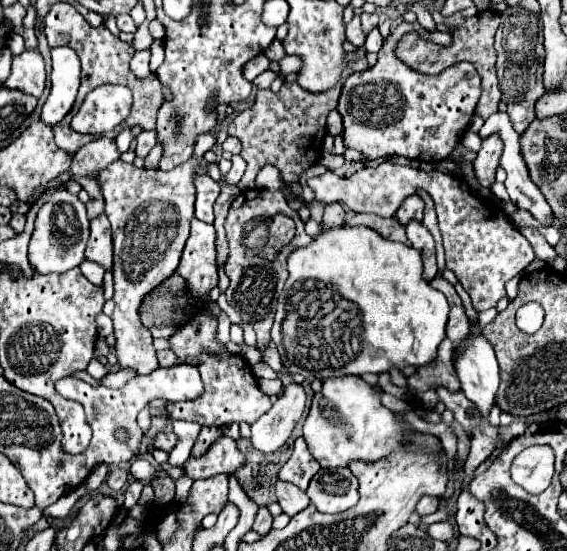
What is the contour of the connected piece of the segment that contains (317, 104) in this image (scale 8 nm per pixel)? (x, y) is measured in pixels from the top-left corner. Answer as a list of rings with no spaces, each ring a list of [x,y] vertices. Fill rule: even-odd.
[[[285,82],[277,94],[271,90],[259,90],[255,104],[237,114],[229,126],[229,134],[241,140],[241,156],[247,162],[247,170],[237,186],[241,190],[253,188],[255,176],[265,164],[275,164],[285,182],[297,182],[299,174],[321,158],[321,146],[327,134],[327,114],[337,108],[339,92],[341,84],[329,92],[313,94],[301,90],[297,82]]]

